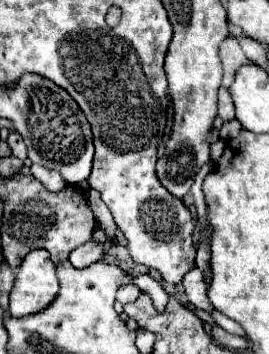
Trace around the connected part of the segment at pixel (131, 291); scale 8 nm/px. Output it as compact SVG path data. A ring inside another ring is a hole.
M129 284L118 289L116 298L120 303L125 305L134 302L138 298L140 292L140 289L136 285Z

